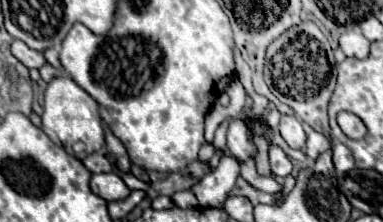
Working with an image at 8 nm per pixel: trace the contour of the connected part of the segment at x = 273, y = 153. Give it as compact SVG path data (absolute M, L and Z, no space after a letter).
M271 146L269 148L269 158L271 158L271 172L273 172L275 178L285 178L291 172L291 162L281 148Z

